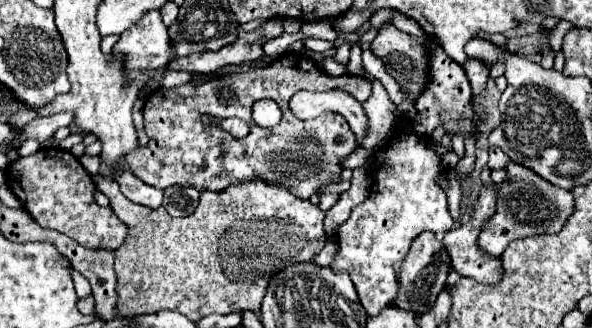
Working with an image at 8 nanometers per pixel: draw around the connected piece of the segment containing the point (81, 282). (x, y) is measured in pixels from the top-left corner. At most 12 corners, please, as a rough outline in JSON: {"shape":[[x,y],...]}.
{"shape":[[69,266],[77,296],[87,296],[87,280]]}

